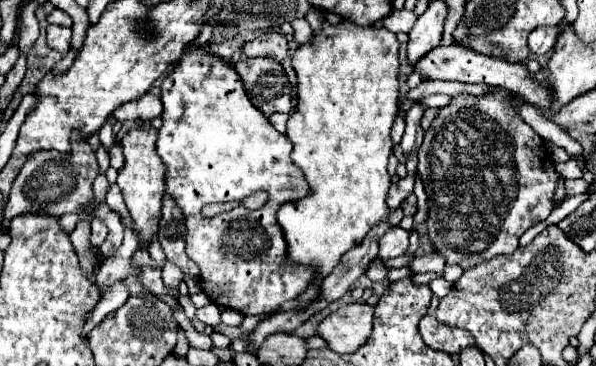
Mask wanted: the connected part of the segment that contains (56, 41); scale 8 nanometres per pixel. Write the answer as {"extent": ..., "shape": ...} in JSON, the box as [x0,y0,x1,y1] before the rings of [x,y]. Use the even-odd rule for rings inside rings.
{"extent":[47,25,71,53],"shape":[[[61,25],[47,27],[47,45],[59,53],[67,53],[71,45],[71,29]]]}

